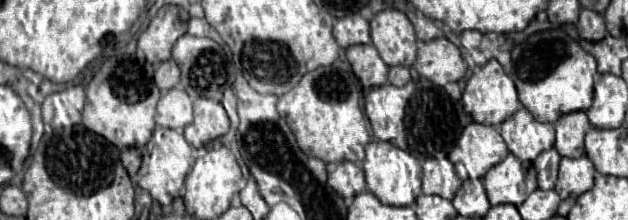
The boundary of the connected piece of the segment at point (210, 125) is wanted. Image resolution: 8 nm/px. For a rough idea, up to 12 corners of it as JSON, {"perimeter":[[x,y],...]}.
{"perimeter":[[194,101],[194,129],[208,143],[230,129],[224,107]]}

